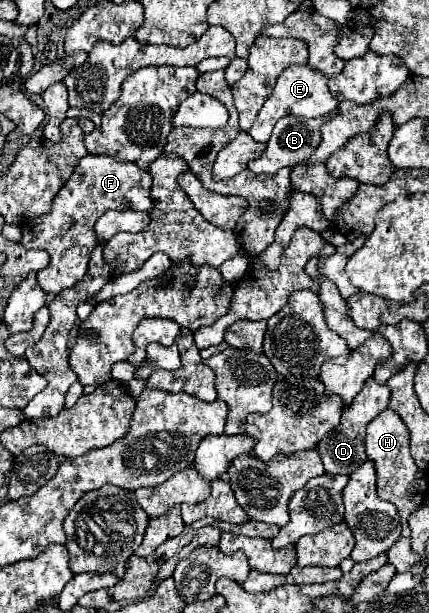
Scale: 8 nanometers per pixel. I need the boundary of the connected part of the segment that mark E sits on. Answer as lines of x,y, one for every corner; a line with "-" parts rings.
309,66
285,68
277,78
277,84
275,84
271,96
265,100
263,108
259,110
255,124
251,126
249,134
257,142
267,142
269,136
271,136
271,130
277,124
279,118
289,116
289,114
305,116
305,118
317,118
317,116
323,116
323,114
329,114
331,110
335,110
337,104
339,104
337,98
333,98
331,92
327,90
327,78
321,78
321,74
317,74

